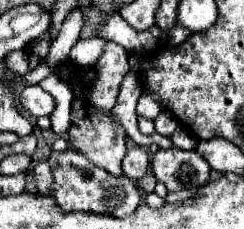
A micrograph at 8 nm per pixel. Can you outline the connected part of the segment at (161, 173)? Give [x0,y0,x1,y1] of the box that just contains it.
[152,148,210,192]

